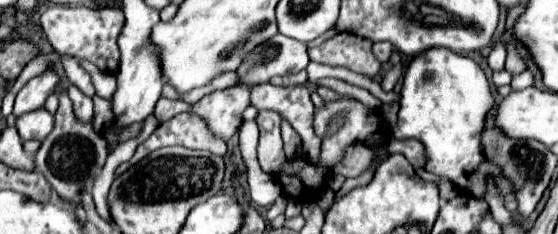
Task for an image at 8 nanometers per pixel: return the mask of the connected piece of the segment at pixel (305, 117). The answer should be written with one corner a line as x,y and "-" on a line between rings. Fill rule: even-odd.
263,84
251,90
251,104
259,110
269,108
279,112
293,130
301,136
303,152
307,160
315,162
319,154
319,136
315,136
311,128
311,112
313,102
309,98
309,90
305,86
273,86

